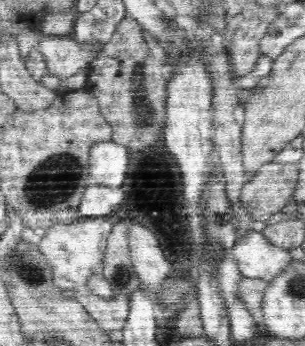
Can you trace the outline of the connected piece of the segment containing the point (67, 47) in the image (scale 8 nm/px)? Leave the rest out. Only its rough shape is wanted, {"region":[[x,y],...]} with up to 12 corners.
{"region":[[72,34],[43,35],[36,50],[50,74],[68,78],[100,54]]}

